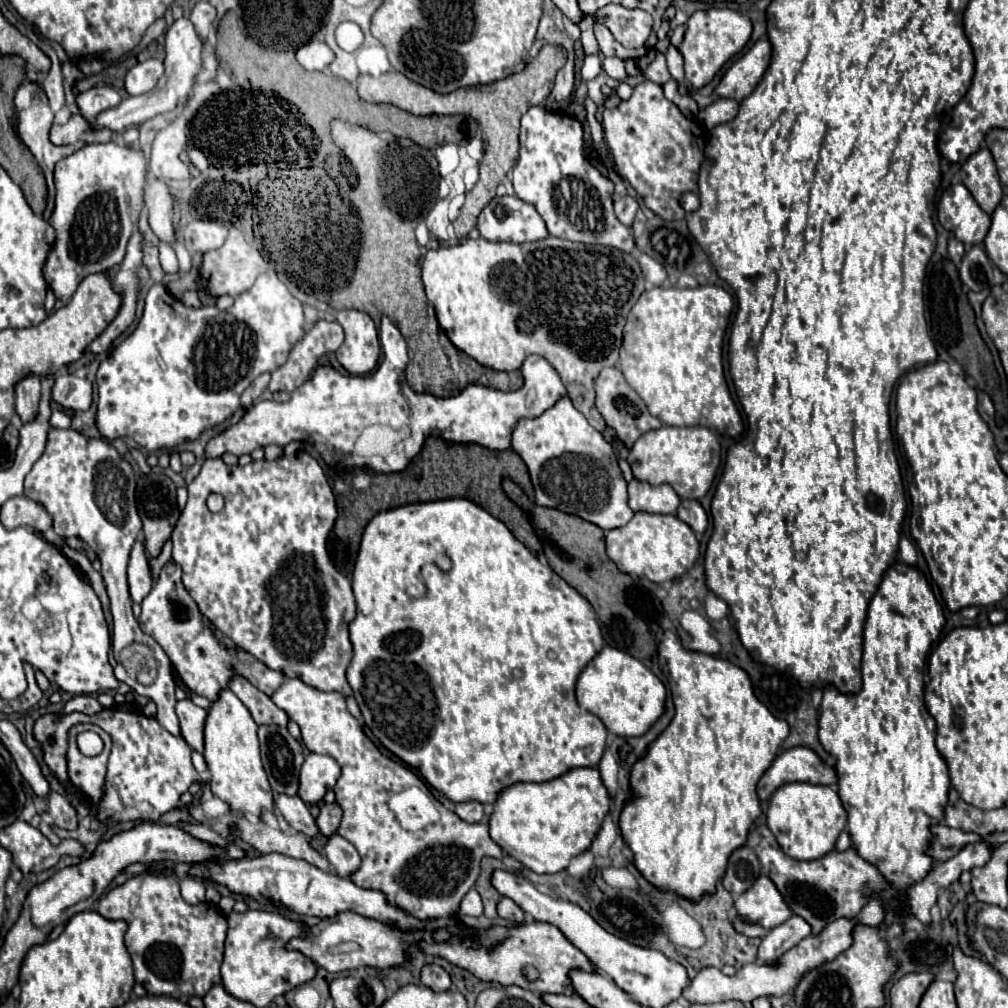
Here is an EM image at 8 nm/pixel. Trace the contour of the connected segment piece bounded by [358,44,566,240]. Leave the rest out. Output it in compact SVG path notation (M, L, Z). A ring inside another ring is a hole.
M544 44L540 48L540 54L532 58L522 72L512 74L510 78L502 78L498 82L486 84L486 86L472 86L454 90L450 94L438 94L430 88L418 86L416 82L410 82L404 74L398 72L386 72L382 76L360 76L358 78L358 96L366 102L388 102L394 104L410 114L426 116L426 114L466 114L472 116L482 132L484 132L484 158L480 162L480 180L476 186L466 192L466 202L460 208L458 218L452 222L456 238L466 238L468 232L476 226L476 218L480 210L496 196L496 186L504 180L504 176L516 166L518 160L518 130L520 130L520 118L530 108L530 100L534 96L534 90L552 82L556 72L566 62L566 50L562 46Z

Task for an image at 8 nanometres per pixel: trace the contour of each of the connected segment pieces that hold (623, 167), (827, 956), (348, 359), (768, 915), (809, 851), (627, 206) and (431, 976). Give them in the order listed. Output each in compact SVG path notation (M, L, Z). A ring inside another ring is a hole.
M646 80L634 86L634 94L630 100L622 102L620 106L604 112L604 142L610 148L610 156L614 160L614 168L620 176L624 176L630 186L642 196L644 204L666 220L682 220L686 216L684 208L680 206L680 196L688 190L698 190L698 168L704 156L706 134L702 124L688 120L682 116L678 106L664 98L662 86Z
M872 898L854 918L838 918L830 924L826 924L818 934L810 934L804 938L800 944L784 952L778 960L774 962L754 962L742 966L734 976L724 976L718 968L702 968L698 976L688 984L682 996L696 1004L706 1004L706 1002L722 1002L722 1000L738 1000L738 1002L752 1002L760 996L786 996L796 990L800 980L810 972L820 968L826 962L832 962L838 954L848 950L854 944L854 928L856 926L882 926L886 922L886 904L880 898Z
M342 310L336 314L336 320L346 334L344 344L336 350L336 360L348 374L370 374L378 366L380 358L378 326L360 310Z
M760 876L746 894L736 900L736 910L740 916L756 922L764 928L774 928L792 916L790 906L778 892L768 876Z
M794 782L780 786L766 812L766 824L776 836L780 848L794 860L816 860L826 856L846 826L846 812L842 802L830 786L814 786L806 782Z
M620 196L620 198L616 198L616 218L622 224L630 226L634 216L636 216L636 210L638 210L638 202L636 202L634 196Z
M436 964L422 968L422 984L430 988L432 992L446 992L452 986L450 974L442 966L436 966Z

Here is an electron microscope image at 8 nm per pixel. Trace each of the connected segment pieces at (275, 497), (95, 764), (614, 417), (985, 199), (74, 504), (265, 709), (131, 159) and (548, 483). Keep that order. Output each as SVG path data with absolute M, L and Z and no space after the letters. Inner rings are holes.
M296 452L292 456L280 456L278 460L256 460L250 462L248 466L226 466L220 458L214 460L206 460L202 464L200 474L190 482L188 486L188 504L182 510L174 530L172 530L172 542L174 542L174 552L172 552L172 560L176 564L182 566L182 578L184 578L184 588L186 592L192 596L192 600L198 604L200 612L228 638L234 642L236 648L252 654L258 662L262 662L264 666L282 672L288 678L300 678L304 684L322 690L322 692L340 692L342 696L352 696L352 688L346 680L346 666L350 664L352 658L352 644L348 640L348 622L344 620L344 612L346 612L346 600L344 598L354 598L352 594L352 586L348 582L346 576L342 576L334 564L330 562L328 550L326 550L326 540L328 534L334 526L334 520L338 517L335 497L329 485L327 476L323 468L314 460L308 452ZM210 494L220 494L224 496L224 510L218 514L212 514L206 508L206 498Z
M78 724L78 726L72 726L68 730L68 752L66 752L68 776L92 800L102 798L102 782L104 782L104 776L106 776L106 760L108 760L110 748L112 748L110 736L102 728L98 728L94 724ZM82 730L92 730L92 732L100 734L100 738L104 742L102 754L98 754L94 758L88 758L88 756L84 756L78 750L78 746L76 746L76 734L82 732Z
M604 368L600 372L600 376L594 382L596 388L596 410L602 414L602 418L606 420L608 428L614 428L616 438L630 450L634 446L634 442L648 430L660 428L662 422L652 416L646 408L646 404L642 402L642 398L626 384L622 372L618 368Z
M988 148L978 150L962 164L962 180L982 210L986 210L986 214L992 214L1002 200L1002 186Z
M48 430L48 442L44 454L34 464L32 472L26 476L24 484L24 496L32 498L34 502L42 504L46 512L54 520L54 532L62 538L82 538L96 553L98 560L102 562L102 576L108 588L112 616L114 616L114 630L112 630L112 648L114 652L120 652L128 644L146 644L154 652L154 658L158 662L158 676L150 686L140 684L136 678L128 676L128 686L136 690L140 696L148 696L158 706L158 722L170 734L180 736L178 730L178 718L174 714L174 676L172 666L162 648L144 634L132 616L132 602L128 594L126 584L126 566L130 558L130 550L142 532L142 520L134 506L134 474L128 462L106 442L96 438L86 438L84 434L76 430ZM102 510L120 510L120 514L112 514L110 518Z
M234 674L230 678L228 686L240 698L240 702L250 710L252 718L256 720L256 724L278 724L278 726L286 726L290 722L288 714L282 708L274 706L272 698L266 696L264 692L260 692L244 676Z
M108 142L108 144L86 144L76 150L62 162L58 162L54 170L54 186L56 186L56 206L50 214L50 226L56 230L56 240L48 250L44 260L44 278L48 286L54 290L56 298L68 302L84 276L98 272L114 272L126 254L126 244L132 236L134 224L140 218L144 208L144 184L146 184L146 162L138 148L128 148L124 144Z
M570 398L558 400L556 406L538 418L518 420L512 432L512 450L528 466L536 504L580 516L598 524L602 530L620 528L634 516L628 506L626 482L612 446L586 422L586 418L572 406Z

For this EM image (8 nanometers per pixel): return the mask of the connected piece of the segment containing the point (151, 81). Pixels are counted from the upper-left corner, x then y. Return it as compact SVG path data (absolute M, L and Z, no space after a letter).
M150 58L146 62L140 62L134 68L130 68L126 78L124 78L126 92L130 96L146 94L146 92L150 92L158 84L162 74L164 74L164 62L162 60Z

